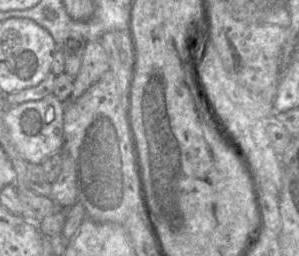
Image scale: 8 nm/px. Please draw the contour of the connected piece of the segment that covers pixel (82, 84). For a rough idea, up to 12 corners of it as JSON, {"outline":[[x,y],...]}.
{"outline":[[100,41],[86,42],[69,100],[83,95],[107,70]]}

